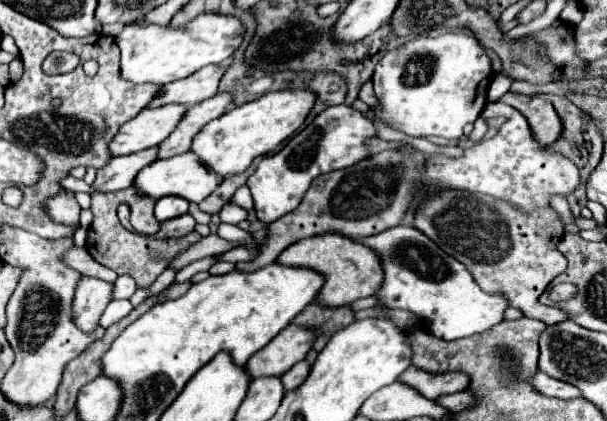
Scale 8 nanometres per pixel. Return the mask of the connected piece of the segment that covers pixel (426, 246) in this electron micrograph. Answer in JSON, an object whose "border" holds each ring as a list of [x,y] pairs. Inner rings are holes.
{"border":[[[395,226],[381,234],[361,238],[359,242],[371,246],[381,256],[385,270],[385,282],[377,292],[381,304],[415,312],[427,322],[433,336],[441,340],[459,340],[485,332],[503,322],[503,314],[509,306],[507,298],[503,294],[483,292],[479,284],[475,284],[471,272],[459,260],[447,256],[413,226]]]}

